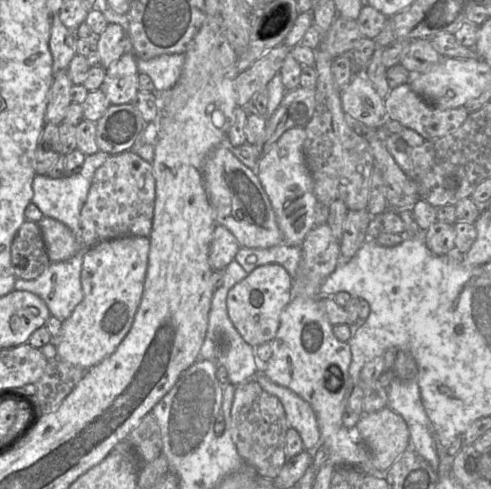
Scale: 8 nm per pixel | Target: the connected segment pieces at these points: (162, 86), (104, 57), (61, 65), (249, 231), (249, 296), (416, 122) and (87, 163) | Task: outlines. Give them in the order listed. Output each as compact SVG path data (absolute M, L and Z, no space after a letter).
M163 54L150 59L137 59L138 71L148 75L158 93L169 93L178 82L185 54Z
M108 23L99 35L97 53L100 65L107 69L128 51L129 41L127 33L120 24Z
M58 13L51 17L49 49L52 55L52 71L55 76L67 70L72 58L76 55L76 37L60 21Z
M227 143L215 148L206 158L202 176L217 225L227 228L240 246L269 248L283 243L276 213L258 176L237 159Z
M279 264L255 268L228 292L226 306L229 318L240 336L252 347L272 341L280 325L283 310L291 302L292 276Z
M409 84L392 89L384 104L388 119L414 130L426 141L453 133L469 115L465 107L440 109L434 106L417 95Z
M98 151L87 155L81 170L73 176L51 178L45 174L35 175L32 181L32 199L44 216L56 219L65 224L80 241L80 212L87 198L96 170L109 158L110 154Z

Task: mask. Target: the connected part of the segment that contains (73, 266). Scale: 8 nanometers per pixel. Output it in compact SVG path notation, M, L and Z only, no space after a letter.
M83 250L69 260L51 262L36 279L16 278L14 289L36 294L46 303L52 316L64 321L83 299L81 285Z

